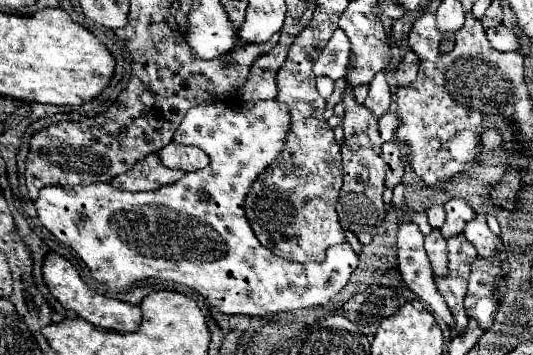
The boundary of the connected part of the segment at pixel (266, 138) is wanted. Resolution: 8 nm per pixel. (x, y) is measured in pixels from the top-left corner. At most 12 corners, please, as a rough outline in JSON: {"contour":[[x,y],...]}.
{"contour":[[277,101],[199,104],[205,169],[35,211],[91,275],[155,277],[227,315],[325,305],[359,255],[263,247],[243,203],[285,143]]}

